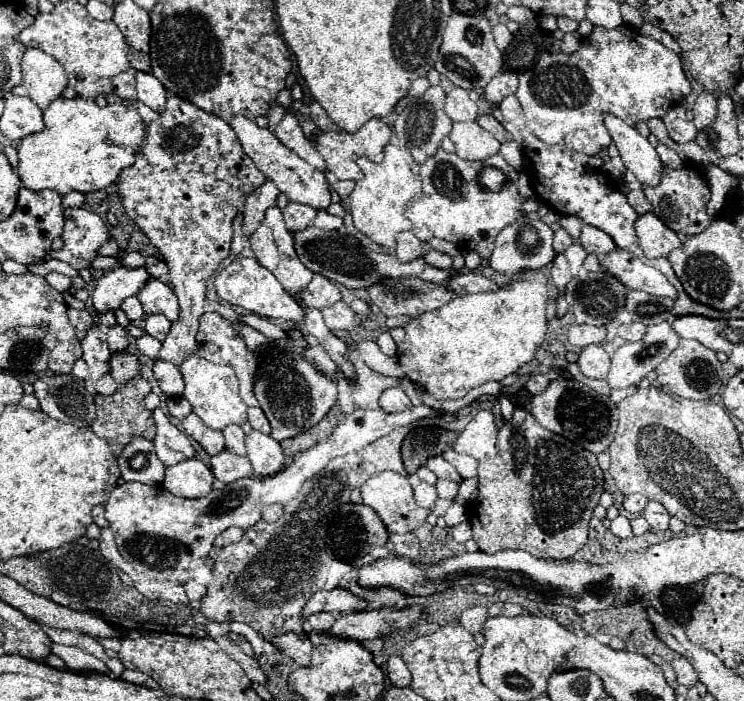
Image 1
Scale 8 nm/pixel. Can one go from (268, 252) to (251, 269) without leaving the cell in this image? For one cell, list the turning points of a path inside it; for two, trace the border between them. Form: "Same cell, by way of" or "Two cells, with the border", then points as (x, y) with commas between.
Two cells, with the border (250, 254), (258, 260), (260, 265), (266, 267), (278, 279), (282, 287), (294, 299), (299, 300)

